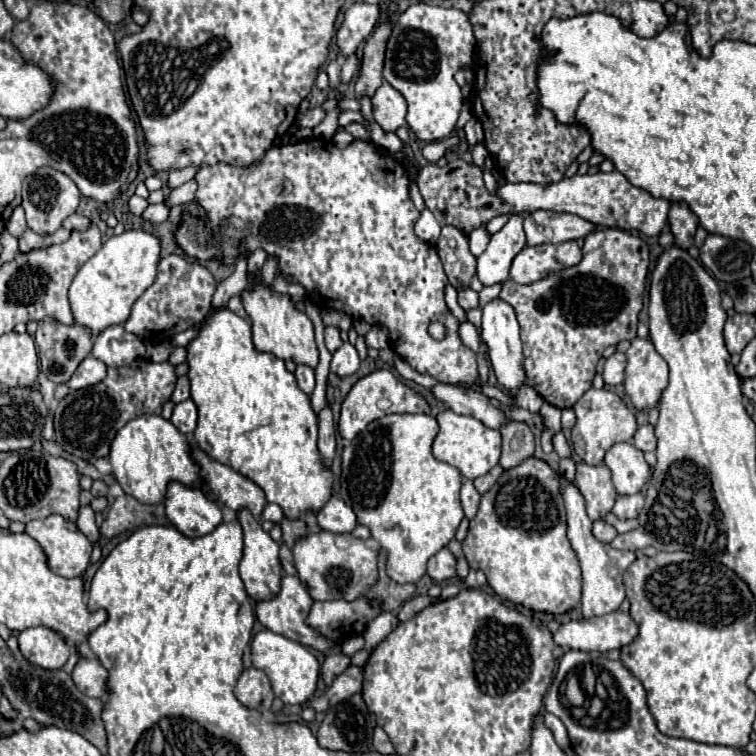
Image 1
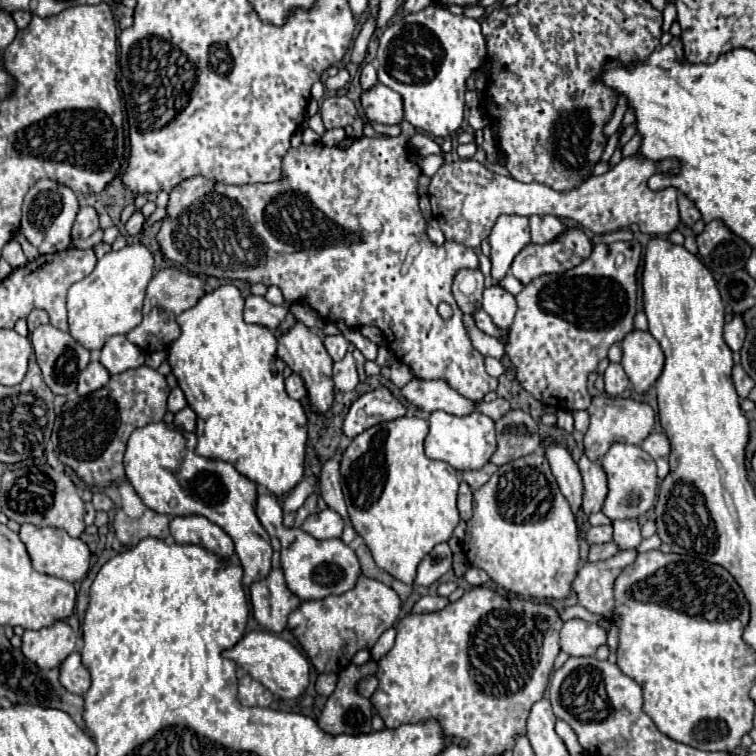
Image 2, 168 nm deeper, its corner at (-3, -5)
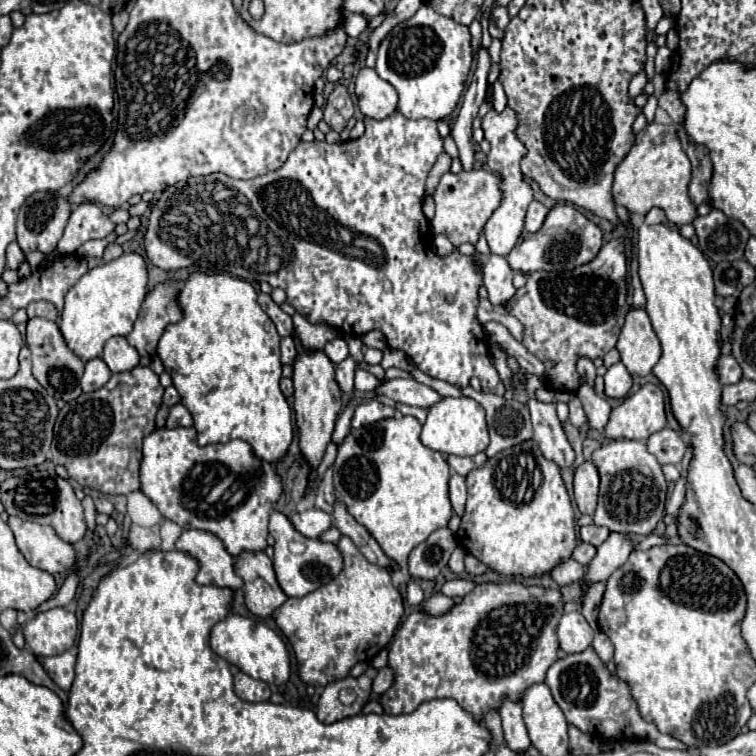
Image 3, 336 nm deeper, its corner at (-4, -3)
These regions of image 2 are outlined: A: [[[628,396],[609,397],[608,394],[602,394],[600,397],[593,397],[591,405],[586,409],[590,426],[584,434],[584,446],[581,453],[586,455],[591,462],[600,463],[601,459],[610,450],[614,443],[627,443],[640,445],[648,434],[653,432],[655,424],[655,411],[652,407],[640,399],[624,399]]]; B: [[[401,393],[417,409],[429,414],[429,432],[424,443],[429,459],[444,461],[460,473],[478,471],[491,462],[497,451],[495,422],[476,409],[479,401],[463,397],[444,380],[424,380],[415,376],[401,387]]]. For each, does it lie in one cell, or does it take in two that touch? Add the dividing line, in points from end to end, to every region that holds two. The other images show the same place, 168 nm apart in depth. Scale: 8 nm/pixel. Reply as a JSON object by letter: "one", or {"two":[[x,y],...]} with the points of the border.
{"A":"one","B":{"two":[[476,410],[469,414],[457,415],[438,409],[433,410],[429,414]]}}

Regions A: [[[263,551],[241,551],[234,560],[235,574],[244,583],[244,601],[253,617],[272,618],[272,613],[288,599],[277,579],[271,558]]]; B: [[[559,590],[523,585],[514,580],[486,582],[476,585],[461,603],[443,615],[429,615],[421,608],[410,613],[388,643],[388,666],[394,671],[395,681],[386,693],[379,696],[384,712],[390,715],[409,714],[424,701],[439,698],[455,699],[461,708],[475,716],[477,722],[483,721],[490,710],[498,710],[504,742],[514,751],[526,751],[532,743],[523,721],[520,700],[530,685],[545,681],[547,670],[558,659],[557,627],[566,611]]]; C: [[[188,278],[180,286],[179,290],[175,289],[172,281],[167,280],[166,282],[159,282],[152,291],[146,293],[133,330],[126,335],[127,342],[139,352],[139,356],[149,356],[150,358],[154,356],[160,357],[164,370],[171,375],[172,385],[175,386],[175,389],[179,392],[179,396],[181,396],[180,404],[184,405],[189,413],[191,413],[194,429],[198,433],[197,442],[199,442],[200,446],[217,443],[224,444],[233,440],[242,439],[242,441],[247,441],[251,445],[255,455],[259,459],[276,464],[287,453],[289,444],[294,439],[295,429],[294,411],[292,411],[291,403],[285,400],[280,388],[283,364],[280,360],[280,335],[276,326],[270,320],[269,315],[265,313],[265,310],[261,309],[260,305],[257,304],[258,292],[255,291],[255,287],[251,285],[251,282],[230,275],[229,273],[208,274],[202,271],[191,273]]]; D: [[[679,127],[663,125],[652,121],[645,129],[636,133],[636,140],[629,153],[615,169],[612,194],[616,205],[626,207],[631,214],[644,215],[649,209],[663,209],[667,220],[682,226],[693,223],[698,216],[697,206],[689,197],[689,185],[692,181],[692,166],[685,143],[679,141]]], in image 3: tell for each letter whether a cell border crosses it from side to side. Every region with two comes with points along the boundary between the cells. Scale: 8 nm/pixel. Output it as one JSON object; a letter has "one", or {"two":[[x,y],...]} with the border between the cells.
{"A":"one","B":{"two":[[519,702],[512,700],[506,695],[501,700],[498,709]]},"C":{"two":[[177,290],[175,302],[182,317],[164,329],[156,344],[156,355]]},"D":"one"}

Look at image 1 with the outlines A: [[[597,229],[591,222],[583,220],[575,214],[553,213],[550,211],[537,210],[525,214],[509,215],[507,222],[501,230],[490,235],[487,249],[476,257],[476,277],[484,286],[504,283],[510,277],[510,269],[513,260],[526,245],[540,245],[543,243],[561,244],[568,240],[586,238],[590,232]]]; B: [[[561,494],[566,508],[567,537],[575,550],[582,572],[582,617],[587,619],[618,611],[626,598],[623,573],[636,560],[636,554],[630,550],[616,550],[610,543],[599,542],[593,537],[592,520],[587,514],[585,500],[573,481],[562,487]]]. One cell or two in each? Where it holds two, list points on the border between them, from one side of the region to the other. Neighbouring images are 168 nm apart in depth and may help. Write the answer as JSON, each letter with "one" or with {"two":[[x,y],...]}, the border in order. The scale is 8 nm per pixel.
{"A":{"two":[[523,216],[523,231],[527,244]]},"B":"one"}

